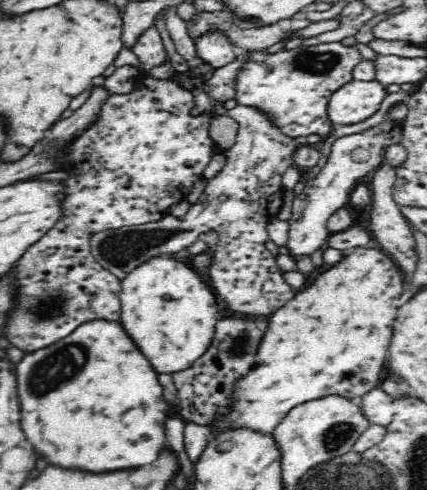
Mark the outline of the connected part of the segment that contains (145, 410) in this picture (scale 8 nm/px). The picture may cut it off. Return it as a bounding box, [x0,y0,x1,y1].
[17,320,170,472]

